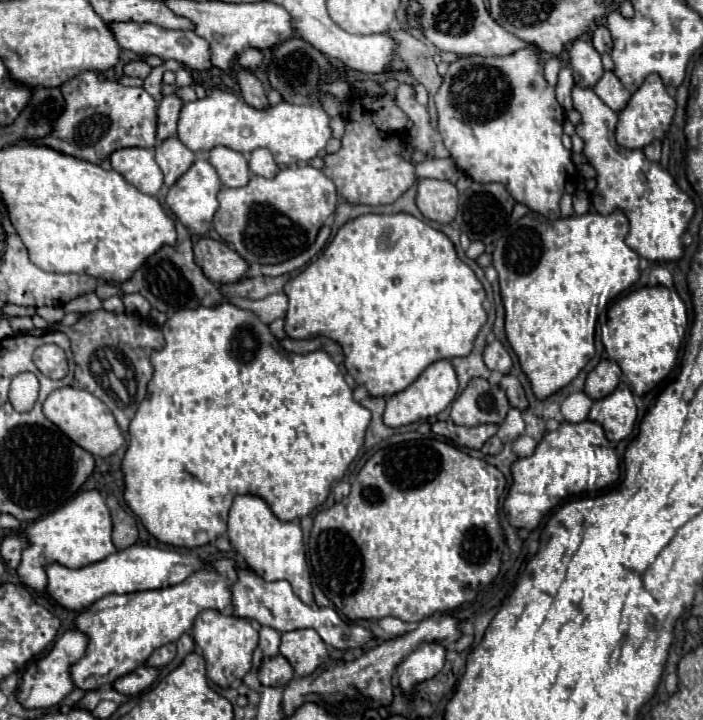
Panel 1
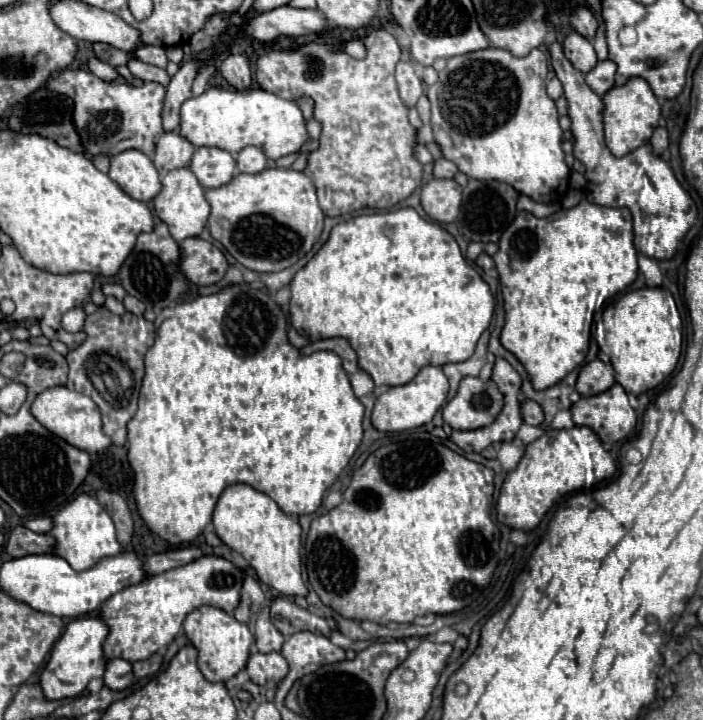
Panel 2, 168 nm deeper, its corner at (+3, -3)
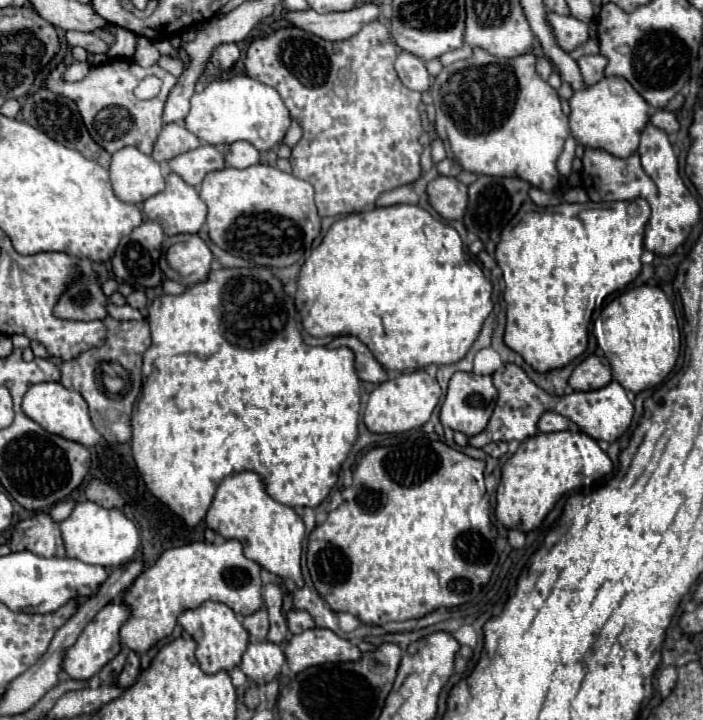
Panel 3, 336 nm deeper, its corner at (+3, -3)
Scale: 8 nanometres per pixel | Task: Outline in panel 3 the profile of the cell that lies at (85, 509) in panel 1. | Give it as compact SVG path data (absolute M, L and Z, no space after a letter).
M92 501L78 503L72 515L60 523L60 529L66 545L66 555L88 565L120 567L132 561L140 545L140 533L134 521L130 521L120 509L104 509Z

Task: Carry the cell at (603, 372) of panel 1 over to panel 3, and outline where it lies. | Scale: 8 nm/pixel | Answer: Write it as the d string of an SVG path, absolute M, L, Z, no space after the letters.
M590 355L576 365L568 383L574 391L592 391L608 385L610 381L612 381L612 371L608 359Z

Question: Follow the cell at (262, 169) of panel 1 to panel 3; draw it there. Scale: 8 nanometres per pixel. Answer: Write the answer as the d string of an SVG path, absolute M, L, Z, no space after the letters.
M236 141L236 143L228 145L228 151L224 153L224 161L228 167L244 169L244 167L256 165L260 161L260 153L248 141Z

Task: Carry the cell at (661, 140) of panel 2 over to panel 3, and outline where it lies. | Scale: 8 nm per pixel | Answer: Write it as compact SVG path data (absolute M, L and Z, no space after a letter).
M666 109L656 111L656 113L652 115L652 119L650 119L650 121L652 121L654 125L658 125L660 129L666 129L666 133L668 133L668 135L680 129L680 123L678 123L678 119L676 119L676 113L666 111Z

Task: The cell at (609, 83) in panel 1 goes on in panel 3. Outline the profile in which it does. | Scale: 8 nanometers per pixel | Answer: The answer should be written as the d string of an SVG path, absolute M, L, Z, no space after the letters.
M584 55L578 61L582 79L586 85L594 85L604 77L604 67L606 67L606 57L602 55Z

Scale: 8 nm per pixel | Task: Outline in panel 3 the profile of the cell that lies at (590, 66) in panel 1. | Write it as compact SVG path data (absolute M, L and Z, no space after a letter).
M548 13L546 21L554 31L556 43L564 51L572 51L588 39L588 25L584 21L578 21L574 17L562 17L556 13Z

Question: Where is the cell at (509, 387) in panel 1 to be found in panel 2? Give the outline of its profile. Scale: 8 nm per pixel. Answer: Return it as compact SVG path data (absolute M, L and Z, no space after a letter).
M524 399L520 403L520 413L522 413L524 423L528 423L528 425L540 425L544 421L540 405L534 403L534 401L530 401L530 399Z

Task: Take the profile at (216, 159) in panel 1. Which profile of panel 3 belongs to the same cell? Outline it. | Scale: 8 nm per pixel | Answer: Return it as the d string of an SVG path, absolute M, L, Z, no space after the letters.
M200 145L198 149L180 153L168 161L168 169L180 175L188 185L200 185L202 177L210 171L218 171L224 167L222 147L216 145Z

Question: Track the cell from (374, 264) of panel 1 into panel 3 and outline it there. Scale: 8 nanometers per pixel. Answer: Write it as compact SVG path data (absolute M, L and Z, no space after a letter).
M392 205L352 213L336 221L304 261L294 299L308 335L354 335L368 345L388 371L406 371L430 363L460 361L492 311L490 293L490 279L464 255L462 239L454 227L434 219L420 205Z

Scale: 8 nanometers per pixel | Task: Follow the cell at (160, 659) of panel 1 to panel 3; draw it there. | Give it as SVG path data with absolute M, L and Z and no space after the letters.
M128 651L128 661L126 661L124 669L120 671L116 685L118 685L120 689L130 687L130 685L136 681L138 673L140 673L140 657L138 657L134 651Z

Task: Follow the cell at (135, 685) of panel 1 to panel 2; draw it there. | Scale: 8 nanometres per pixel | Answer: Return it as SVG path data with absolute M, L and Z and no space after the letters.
M112 659L104 671L104 683L112 691L124 691L134 683L132 665L124 659Z

